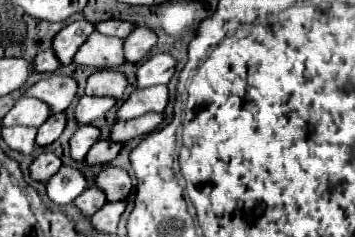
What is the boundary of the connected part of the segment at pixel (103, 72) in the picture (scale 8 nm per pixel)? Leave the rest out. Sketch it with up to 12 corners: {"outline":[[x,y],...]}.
{"outline":[[96,69],[88,95],[122,99],[128,79],[118,69]]}

